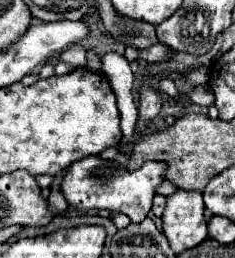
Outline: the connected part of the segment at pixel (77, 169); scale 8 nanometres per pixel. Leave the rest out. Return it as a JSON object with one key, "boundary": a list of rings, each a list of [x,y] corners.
{"boundary":[[[87,157],[75,161],[65,175],[61,191],[69,205],[81,211],[89,209],[111,209],[117,213],[125,213],[133,223],[141,223],[151,209],[151,199],[155,195],[155,187],[163,181],[163,163],[147,161],[143,167],[135,171],[127,171],[123,165],[115,161],[105,161],[101,157]]]}

